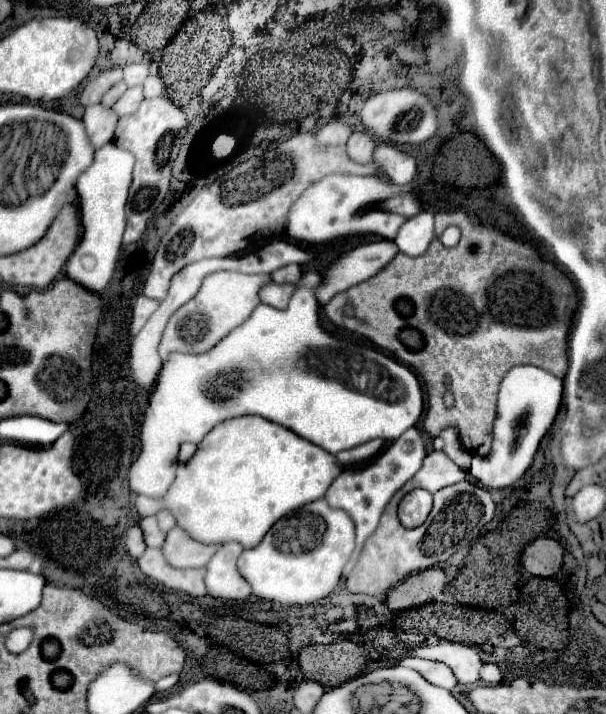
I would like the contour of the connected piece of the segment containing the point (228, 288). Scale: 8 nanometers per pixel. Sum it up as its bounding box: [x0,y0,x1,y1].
[160,271,272,361]

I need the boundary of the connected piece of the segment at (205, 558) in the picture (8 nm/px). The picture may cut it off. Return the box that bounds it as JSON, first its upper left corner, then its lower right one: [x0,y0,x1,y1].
[162,527,220,567]

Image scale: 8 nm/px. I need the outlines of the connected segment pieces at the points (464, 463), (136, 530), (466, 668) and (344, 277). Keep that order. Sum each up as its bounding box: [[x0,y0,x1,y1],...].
[[440,427,472,471],[126,523,146,559],[412,641,482,683],[316,241,398,305]]

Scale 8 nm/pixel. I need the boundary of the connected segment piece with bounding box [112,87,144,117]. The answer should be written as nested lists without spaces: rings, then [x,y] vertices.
[[[132,87],[132,89],[128,89],[128,91],[118,99],[118,103],[116,103],[112,109],[114,109],[120,117],[122,117],[122,115],[130,115],[130,113],[134,113],[134,111],[140,107],[142,99],[144,99],[142,87]]]

